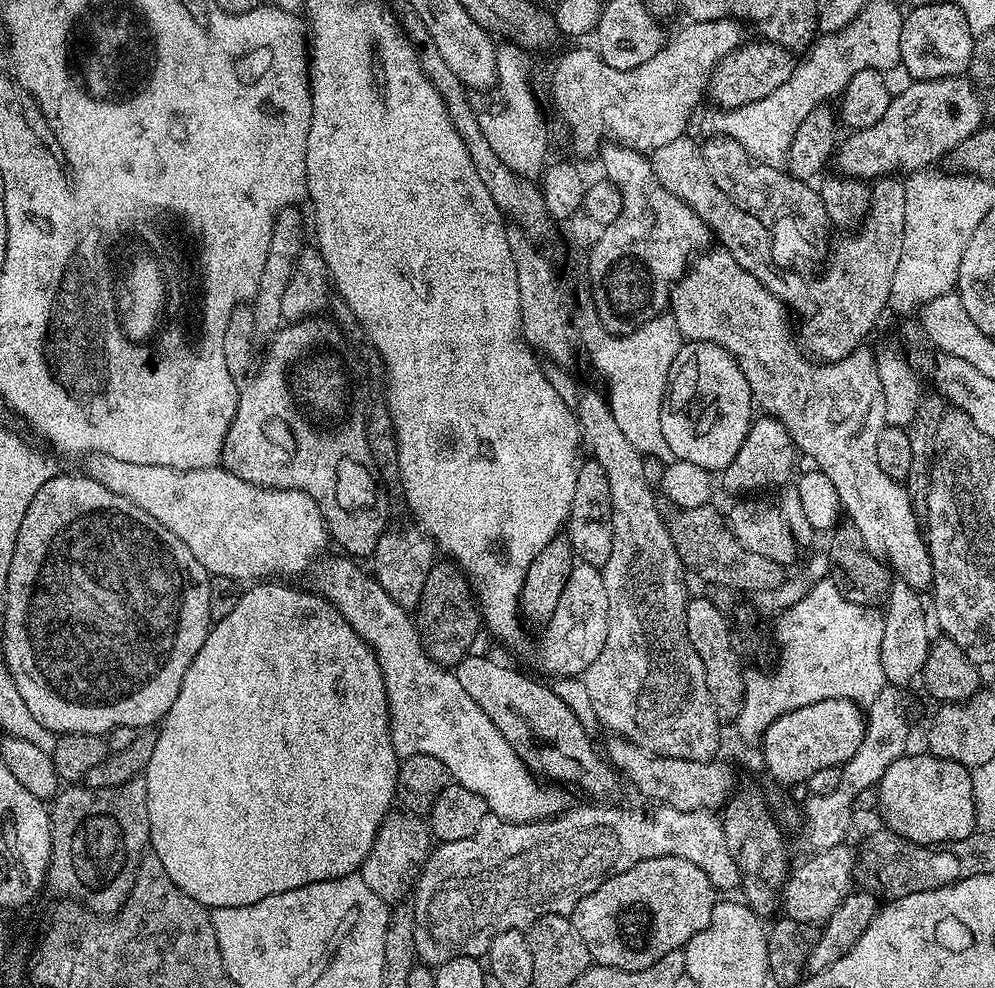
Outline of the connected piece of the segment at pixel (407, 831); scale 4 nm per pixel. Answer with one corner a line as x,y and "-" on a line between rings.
400,810
390,811
374,838
370,854
366,854
358,869
358,875
364,879
366,886
370,886
370,890
374,890
374,894
378,894
378,898
386,902
400,902
409,895
413,887
412,879
417,879
420,869
430,855
430,828
425,821
423,824
420,820
423,819
416,814
405,814

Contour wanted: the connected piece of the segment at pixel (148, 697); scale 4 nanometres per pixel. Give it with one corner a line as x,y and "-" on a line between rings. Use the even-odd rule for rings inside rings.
57,474
45,482
42,490
34,494
34,502
26,510
26,518
22,518
22,526
18,530
18,542
14,546
14,558
10,558
10,574
6,582
6,594
2,598
4,604
4,652
2,658
14,678
14,686
18,686
20,700
26,702
26,710
46,726
46,730
63,734
66,732
85,732
95,736
104,736
118,726
130,726
137,730
148,730
159,725
160,721
174,706
174,698
178,698
178,690
182,690
182,678
186,678
186,670
190,670
190,662
194,662
194,654
202,650
202,642
206,642
208,629
214,621
210,614
210,574
186,550
186,546
162,522
157,522
146,510
138,510
134,502
106,490
91,476
63,476

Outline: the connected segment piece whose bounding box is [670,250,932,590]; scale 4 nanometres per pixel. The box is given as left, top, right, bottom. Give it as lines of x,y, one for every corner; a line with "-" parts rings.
701,251
672,287
670,319
678,326
681,337
685,341
714,343
729,352
746,378
755,407
765,408
763,411
769,417
780,422
789,432
795,447
801,453
804,451
813,460
811,463
830,478
839,507
845,513
848,511
847,519
858,526
858,534
862,534
866,541
866,550
884,561
899,579
912,588
931,589
932,559
921,521
920,524
916,521
916,508
904,489
905,485
890,478
882,471
882,466
878,466
878,434
886,425
875,355
871,351
868,353
867,347
861,346
841,360
817,362
809,358
798,347
790,313
784,303
770,294
770,290
766,290
766,286
762,286
754,274
742,270
742,266
734,262
731,252
712,251

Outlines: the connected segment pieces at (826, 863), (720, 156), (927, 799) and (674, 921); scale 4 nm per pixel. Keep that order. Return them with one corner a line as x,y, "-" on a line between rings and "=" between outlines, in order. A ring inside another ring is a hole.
839,844
833,848
822,848
811,853
809,860
804,860
800,865
793,867
789,871
788,879
784,881
779,893
778,904
782,909
783,915
790,920
798,922
806,922
813,926
823,925
824,921
830,918
830,914
834,914
834,910
839,904
848,897
848,893
854,888
854,873
856,870
856,852
848,849
848,846
=
712,136
711,139
701,145
703,161
706,162
710,178
714,184
735,205
748,210
784,210
782,217
774,224
774,247
771,248
771,259
779,261
779,269
786,270
792,265
800,266
808,260
814,260
820,256
821,245
824,244
822,234
824,232
824,217
826,217
826,206
822,206
822,198
819,191
811,183
794,178
785,169
777,165
764,164
749,156
742,145
726,136
=
902,755
882,774
878,812
885,816
883,827
915,844
949,844
972,835
977,831
972,772
953,760
923,755
=
663,856
646,858
630,866
630,870
613,872
602,886
598,886
598,890
594,890
594,894
586,894
586,898
574,906
570,919
595,963
614,966
618,970
646,970
646,966
654,966
654,962
665,954
681,951
698,930
710,926
710,914
714,914
716,903
717,888
711,884
702,866
686,862
686,858

